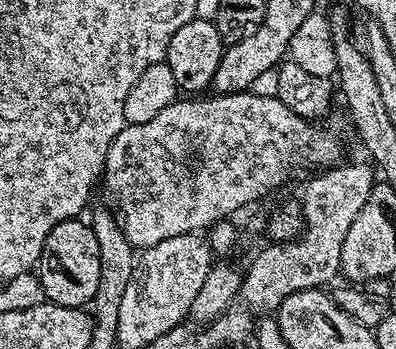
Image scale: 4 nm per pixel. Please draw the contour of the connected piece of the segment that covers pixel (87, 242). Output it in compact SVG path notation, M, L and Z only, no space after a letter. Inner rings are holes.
M81 221L55 224L41 247L39 277L46 299L55 306L84 307L92 303L95 288L99 288L99 240L95 240L92 225Z

